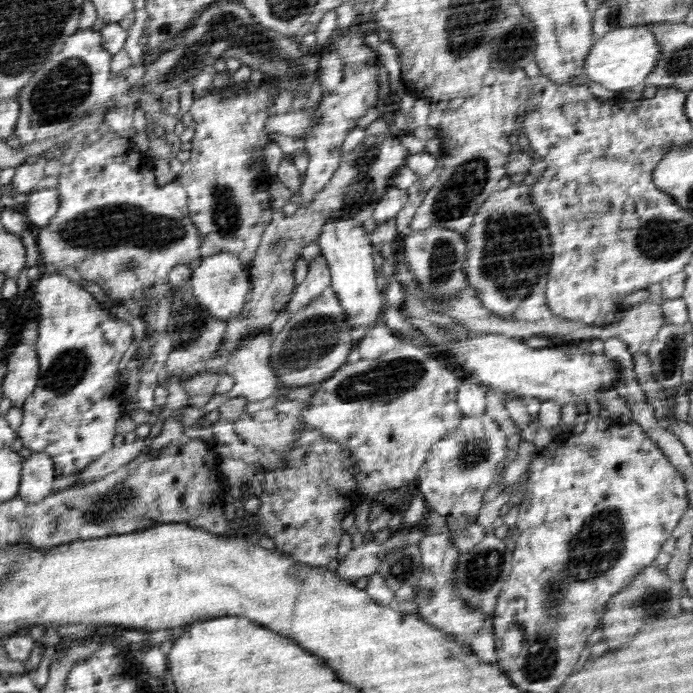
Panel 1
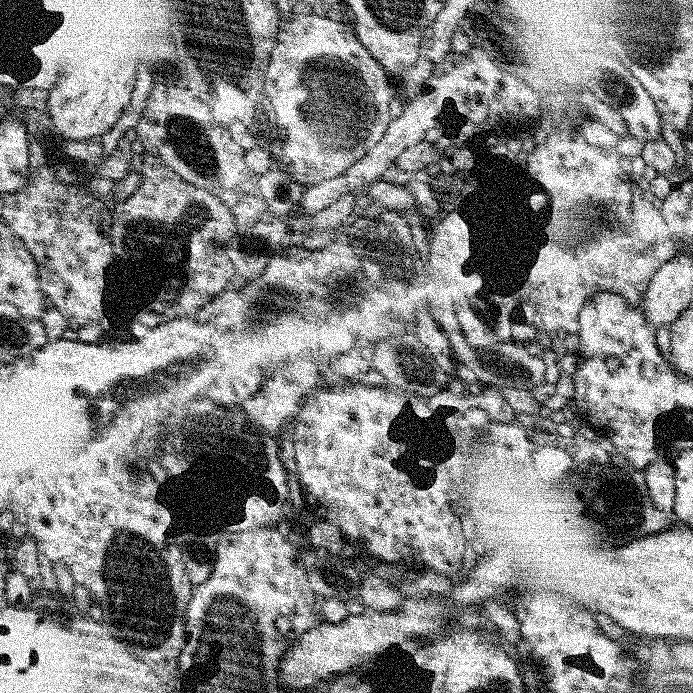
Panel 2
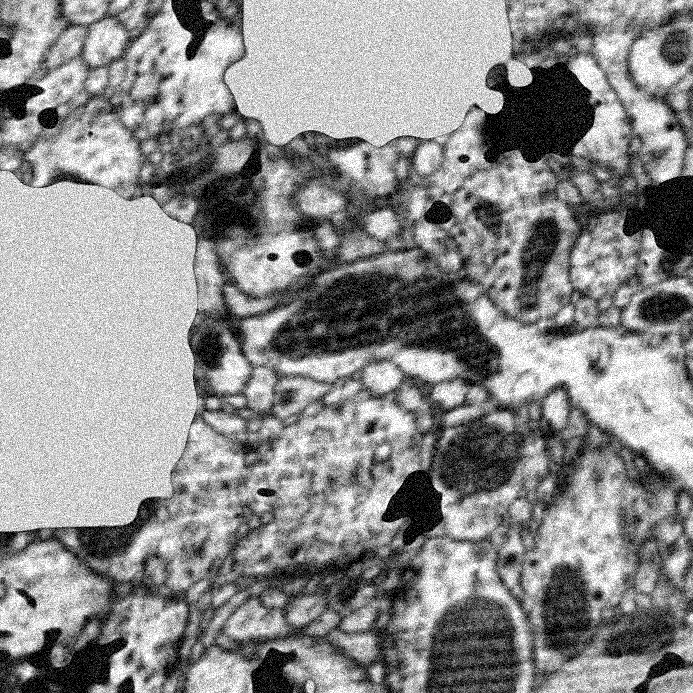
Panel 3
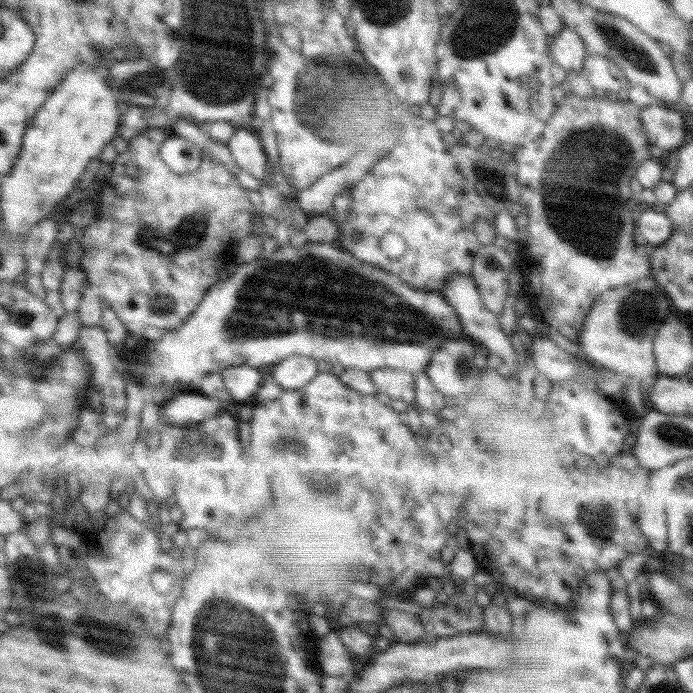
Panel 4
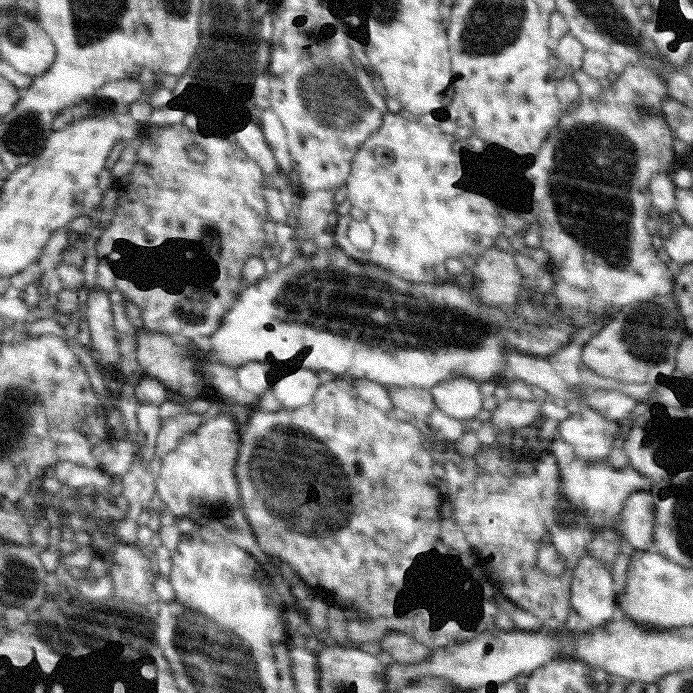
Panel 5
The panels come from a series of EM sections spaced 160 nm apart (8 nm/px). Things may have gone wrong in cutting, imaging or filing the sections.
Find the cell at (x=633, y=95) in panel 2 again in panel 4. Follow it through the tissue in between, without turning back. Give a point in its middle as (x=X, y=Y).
(x=604, y=74)

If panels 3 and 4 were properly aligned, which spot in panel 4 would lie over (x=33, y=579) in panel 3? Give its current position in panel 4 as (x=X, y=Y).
(x=677, y=573)

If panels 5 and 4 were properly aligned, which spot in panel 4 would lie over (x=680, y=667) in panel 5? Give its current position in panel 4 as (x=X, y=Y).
(x=689, y=662)

